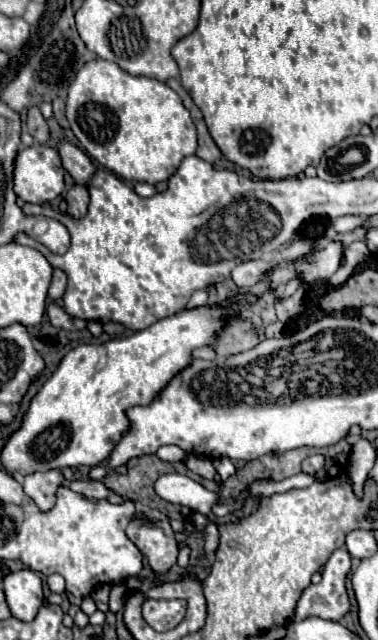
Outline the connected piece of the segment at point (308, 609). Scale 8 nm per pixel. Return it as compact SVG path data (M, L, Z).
M345 548L335 550L323 568L323 580L319 584L311 584L301 594L295 608L295 620L303 620L307 616L341 620L345 614L349 614L351 602L345 588L349 570L351 570L349 552Z

